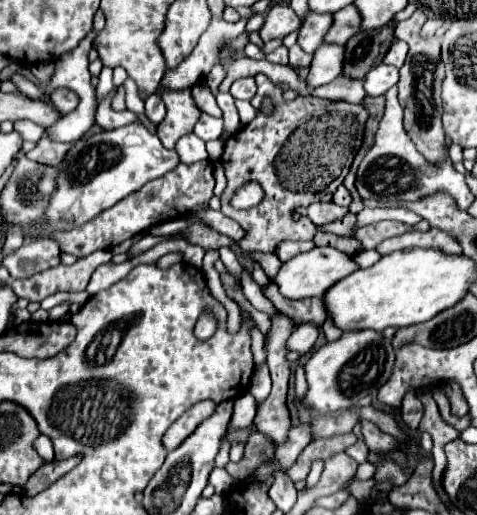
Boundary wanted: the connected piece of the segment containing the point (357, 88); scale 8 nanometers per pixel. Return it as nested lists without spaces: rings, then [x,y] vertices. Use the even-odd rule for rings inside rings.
[[[338,76],[336,80],[332,80],[326,86],[316,88],[312,94],[318,98],[326,98],[326,100],[348,100],[348,102],[362,102],[366,92],[362,88],[362,80],[356,78],[344,78]]]

